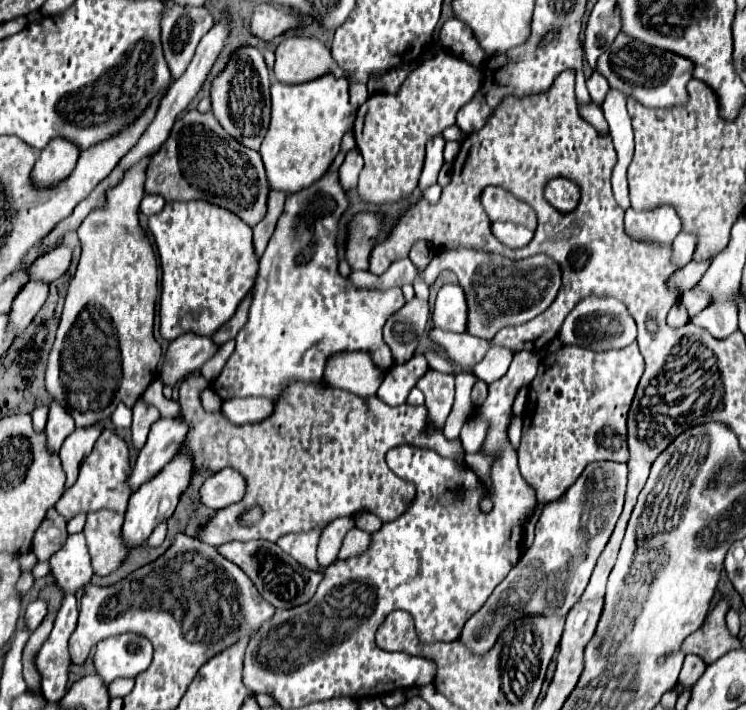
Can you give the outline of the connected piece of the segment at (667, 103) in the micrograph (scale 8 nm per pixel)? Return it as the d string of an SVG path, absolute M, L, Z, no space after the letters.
M624 32L616 36L612 46L598 58L598 72L608 80L610 88L620 90L626 96L634 96L648 108L670 108L688 100L686 84L692 78L694 64L686 58L678 58L666 50L652 48L636 38L628 38Z

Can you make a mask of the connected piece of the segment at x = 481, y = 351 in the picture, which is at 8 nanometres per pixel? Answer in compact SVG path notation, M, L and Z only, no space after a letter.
M434 328L430 332L430 338L438 342L462 370L472 370L474 364L478 364L488 350L486 340L474 338L470 334L454 334L454 332Z

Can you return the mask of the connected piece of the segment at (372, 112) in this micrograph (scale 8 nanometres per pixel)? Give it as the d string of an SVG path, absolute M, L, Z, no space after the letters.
M438 52L434 58L424 60L416 70L408 74L404 84L398 88L396 94L388 96L370 96L356 114L356 124L354 124L354 134L356 134L356 146L364 158L364 168L360 172L358 180L358 194L366 202L398 202L408 198L414 188L418 186L420 170L424 166L424 146L428 138L440 134L444 128L452 126L456 120L456 112L472 100L472 94L480 90L482 84L482 74L476 66L466 64L462 58L448 54L448 52Z

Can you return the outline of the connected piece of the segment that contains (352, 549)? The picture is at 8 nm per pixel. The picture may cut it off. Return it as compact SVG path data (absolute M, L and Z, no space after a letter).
M359 528L350 530L342 542L343 560L363 554L369 545L370 534Z

